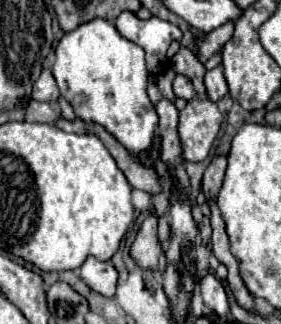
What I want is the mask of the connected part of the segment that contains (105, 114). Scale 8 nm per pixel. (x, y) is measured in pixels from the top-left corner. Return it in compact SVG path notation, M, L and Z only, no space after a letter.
M95 18L65 34L55 48L53 76L77 118L87 124L101 124L131 156L149 150L159 118L147 96L149 72L145 68L145 52L123 38L113 24Z

